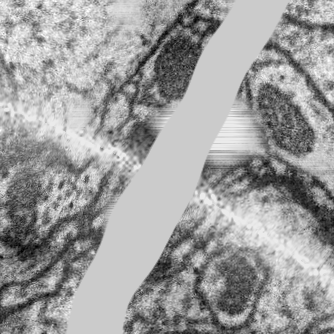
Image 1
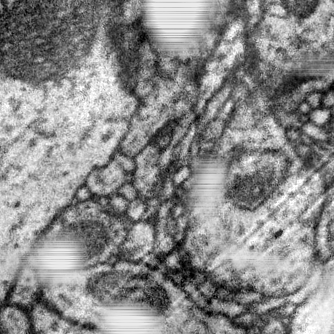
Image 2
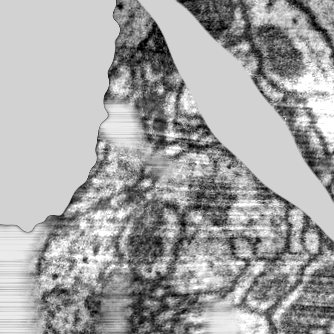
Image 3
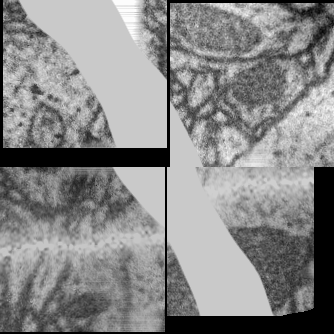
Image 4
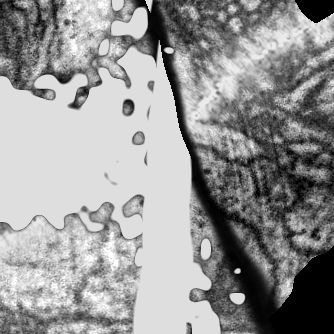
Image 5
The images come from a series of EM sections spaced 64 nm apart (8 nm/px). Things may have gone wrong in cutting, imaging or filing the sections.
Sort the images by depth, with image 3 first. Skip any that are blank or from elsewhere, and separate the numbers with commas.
3, 1, 2, 4, 5

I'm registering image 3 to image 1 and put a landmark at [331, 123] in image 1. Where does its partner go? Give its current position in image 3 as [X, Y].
[328, 51]

